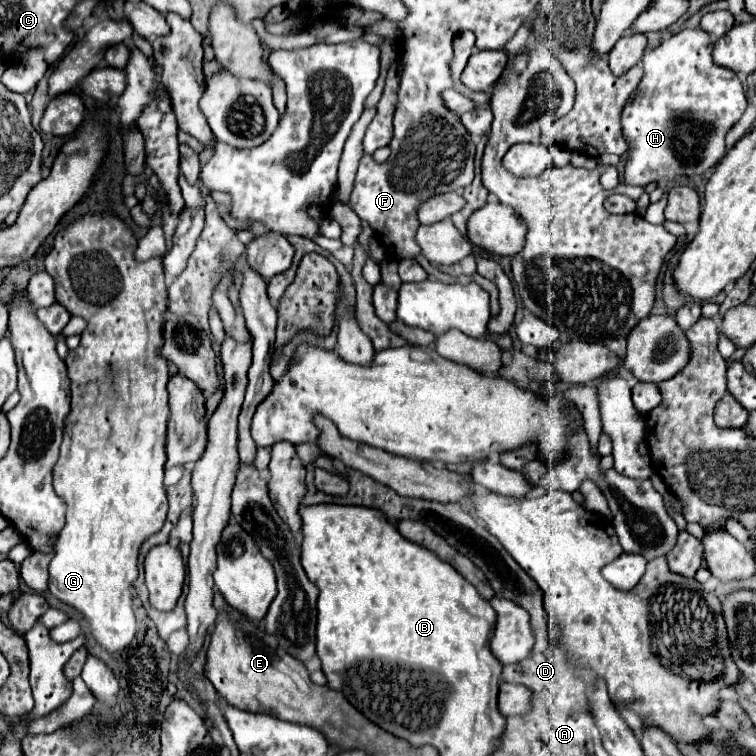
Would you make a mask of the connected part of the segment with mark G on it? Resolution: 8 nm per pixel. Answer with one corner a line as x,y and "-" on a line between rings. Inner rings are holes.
82,216
68,228
60,230
54,240
52,252
46,256
46,272
54,278
56,284
56,300
72,314
72,316
82,316
88,320
88,328
82,332
80,346
76,350
70,350
66,356
66,366
68,366
68,376
72,382
72,412
66,418
64,426
64,442
60,446
60,458
54,466
54,490
56,494
64,500
66,504
66,526
62,528
58,542
54,546
54,558
50,562
50,594
58,598
60,602
72,606
78,610
88,626
90,626
90,636
108,652
120,652
134,640
136,636
136,618
132,610
132,584
138,578
138,550
140,544
154,532
158,532
166,520
168,512
168,498
166,498
166,488
162,484
164,478
164,462
166,462
166,420
168,420
168,364
164,358
158,356
158,348
162,346
162,324
164,324
164,310
166,310
166,278
162,270
162,260
154,258
144,264
138,264
134,260
134,250
136,250
136,238
132,232
114,216

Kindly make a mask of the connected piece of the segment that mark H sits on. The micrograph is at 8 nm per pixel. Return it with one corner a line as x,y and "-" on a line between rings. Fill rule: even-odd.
700,28
682,30
644,54
644,76
624,104
620,120
630,146
626,184
648,186
662,178
700,176
724,156
724,136
744,114
746,94
732,70
714,64
712,44
712,38
-
682,122
690,122
694,128
682,132
678,128

